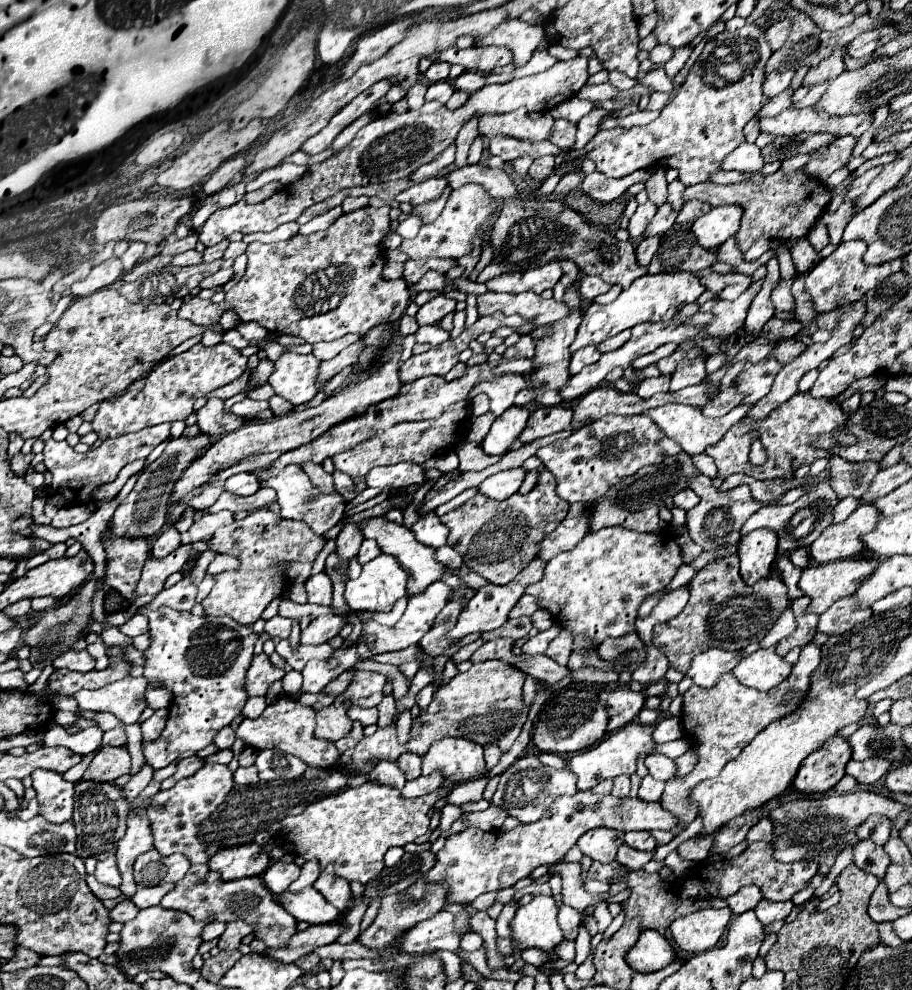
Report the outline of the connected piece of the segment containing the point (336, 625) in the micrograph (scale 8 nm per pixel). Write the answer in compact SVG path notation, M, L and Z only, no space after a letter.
M327 614L327 616L317 616L311 620L311 624L301 630L301 644L323 644L329 642L333 636L339 634L339 630L345 626L345 618L339 614Z

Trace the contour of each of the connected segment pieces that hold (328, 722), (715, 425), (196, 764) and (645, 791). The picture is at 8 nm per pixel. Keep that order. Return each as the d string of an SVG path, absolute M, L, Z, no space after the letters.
M337 696L335 702L323 710L317 712L317 728L315 728L315 738L325 738L325 740L339 740L351 730L353 722L347 718L347 704L345 696Z
M667 404L667 406L661 406L661 408L647 410L647 412L643 412L643 414L649 416L653 422L657 422L657 426L659 426L673 442L677 442L687 454L701 454L701 452L705 452L707 446L717 444L733 424L737 424L741 418L745 418L745 416L747 416L747 410L751 410L751 406L737 406L737 408L733 408L729 414L721 416L721 418L705 418L699 408L683 406L683 404Z
M191 756L191 758L177 760L177 772L175 772L171 778L163 780L161 788L163 788L163 790L173 788L173 786L175 786L179 780L183 780L183 778L187 778L187 776L195 774L195 772L197 772L197 770L199 770L203 764L205 764L205 760L203 760L203 758L199 758L199 756Z
M645 776L641 780L641 786L639 786L639 798L641 800L647 800L647 802L653 802L653 800L659 800L661 794L663 794L663 788L665 784L661 780L655 780L653 776Z

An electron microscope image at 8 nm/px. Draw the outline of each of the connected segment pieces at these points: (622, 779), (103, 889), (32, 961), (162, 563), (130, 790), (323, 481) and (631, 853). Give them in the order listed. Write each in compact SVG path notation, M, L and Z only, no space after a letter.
M619 776L613 780L613 790L611 790L611 796L617 796L617 798L623 798L629 794L629 788L631 788L631 782L629 782L629 776Z
M87 876L87 884L89 884L89 888L91 888L91 892L99 898L99 900L107 900L107 898L117 898L121 892L117 890L117 888L113 888L113 886L105 886L105 884L101 884L101 882L97 882L97 878L95 876Z
M17 948L15 956L5 964L1 966L1 970L5 972L15 972L15 970L21 970L21 968L31 968L31 966L37 966L39 962L39 954L31 954L31 950L23 950L23 948Z
M179 546L173 554L165 556L165 558L149 558L143 566L143 572L141 572L141 580L137 584L137 594L139 596L155 596L159 594L159 590L163 590L163 584L165 580L173 574L173 572L179 572L183 570L183 566L187 564L187 560L191 558L193 550L191 546Z
M149 764L143 766L143 770L135 776L131 776L131 780L123 786L123 792L125 796L129 798L129 818L133 816L133 808L131 808L131 802L137 798L137 794L151 782L151 776L153 776L153 768Z
M307 462L307 464L303 466L303 470L309 474L313 486L317 486L323 494L331 494L331 492L335 492L335 488L333 488L333 476L327 474L319 464Z
M623 844L619 848L619 852L617 852L617 862L623 862L623 866L627 866L627 868L639 870L639 868L643 868L653 858L653 854L655 854L655 850L641 852L641 850L633 850L627 844Z

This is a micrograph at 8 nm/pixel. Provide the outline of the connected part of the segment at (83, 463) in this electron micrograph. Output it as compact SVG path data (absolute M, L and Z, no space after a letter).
M159 424L159 426L151 426L151 428L143 428L135 434L125 434L119 438L111 438L101 442L101 446L89 450L87 454L77 454L67 442L57 442L53 438L49 438L45 442L43 448L43 464L47 466L47 470L53 474L53 482L49 486L49 494L59 494L65 500L65 506L87 506L93 504L93 492L107 484L113 482L119 474L119 470L137 460L137 458L147 458L155 446L159 446L167 436L169 436L169 428L167 424Z

